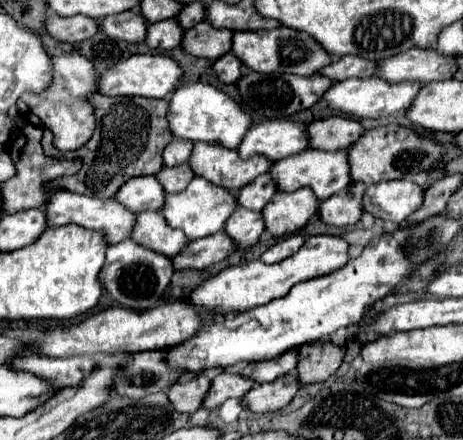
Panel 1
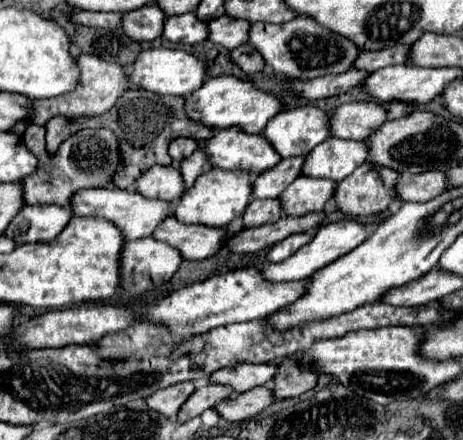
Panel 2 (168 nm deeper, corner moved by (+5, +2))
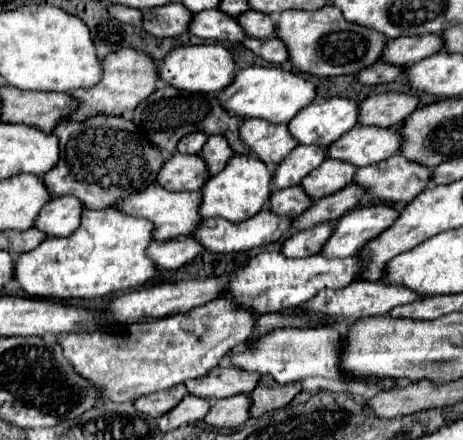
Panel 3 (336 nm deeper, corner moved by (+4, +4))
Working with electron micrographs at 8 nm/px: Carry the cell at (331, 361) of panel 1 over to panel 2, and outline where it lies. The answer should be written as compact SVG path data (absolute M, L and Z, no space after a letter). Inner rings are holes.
M295 363L279 365L273 379L273 399L293 399L307 391L311 391L317 383L317 375L313 371L299 371Z

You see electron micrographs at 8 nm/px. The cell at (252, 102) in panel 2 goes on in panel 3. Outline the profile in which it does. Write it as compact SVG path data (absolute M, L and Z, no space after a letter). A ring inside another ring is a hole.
M248 67L236 71L236 77L228 87L218 93L220 107L240 119L264 119L274 125L288 123L302 107L314 101L316 87L314 83L302 79L298 73L288 73L278 67Z

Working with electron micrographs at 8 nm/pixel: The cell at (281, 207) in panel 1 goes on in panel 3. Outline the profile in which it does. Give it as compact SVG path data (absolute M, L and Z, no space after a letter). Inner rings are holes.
M324 161L324 165L316 167L312 173L308 173L308 177L304 177L300 187L304 189L304 193L308 193L312 201L316 201L350 185L354 173L356 167L350 163Z

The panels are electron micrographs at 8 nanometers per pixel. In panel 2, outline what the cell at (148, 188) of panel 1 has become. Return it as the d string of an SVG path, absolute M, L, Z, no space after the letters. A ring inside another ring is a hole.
M155 165L143 177L137 179L137 191L149 195L151 199L163 199L169 203L177 203L185 193L185 183L179 167L175 165Z

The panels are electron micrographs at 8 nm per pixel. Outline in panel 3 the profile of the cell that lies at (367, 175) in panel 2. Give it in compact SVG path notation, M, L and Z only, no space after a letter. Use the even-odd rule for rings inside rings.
M392 155L376 165L360 167L354 183L372 199L390 203L412 201L430 181L430 169L416 165L400 155Z

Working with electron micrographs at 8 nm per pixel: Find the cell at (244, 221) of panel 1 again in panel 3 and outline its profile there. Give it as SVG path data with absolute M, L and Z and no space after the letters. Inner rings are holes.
M300 185L274 191L268 199L268 209L272 213L278 213L282 217L298 217L302 211L306 211L312 205L312 201L306 197L306 193L300 189Z

